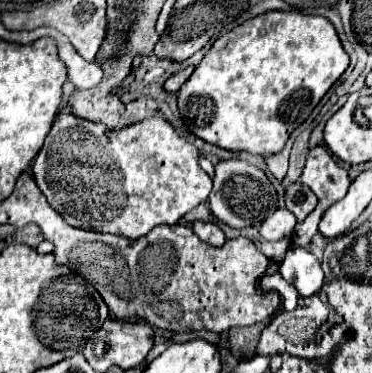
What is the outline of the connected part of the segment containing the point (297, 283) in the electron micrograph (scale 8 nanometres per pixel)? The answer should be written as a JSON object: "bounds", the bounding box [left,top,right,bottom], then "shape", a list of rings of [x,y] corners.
{"bounds":[280,245,324,297],"shape":[[[294,245],[286,253],[280,273],[290,285],[296,287],[300,297],[310,297],[324,285],[324,271],[318,257],[300,245]]]}

